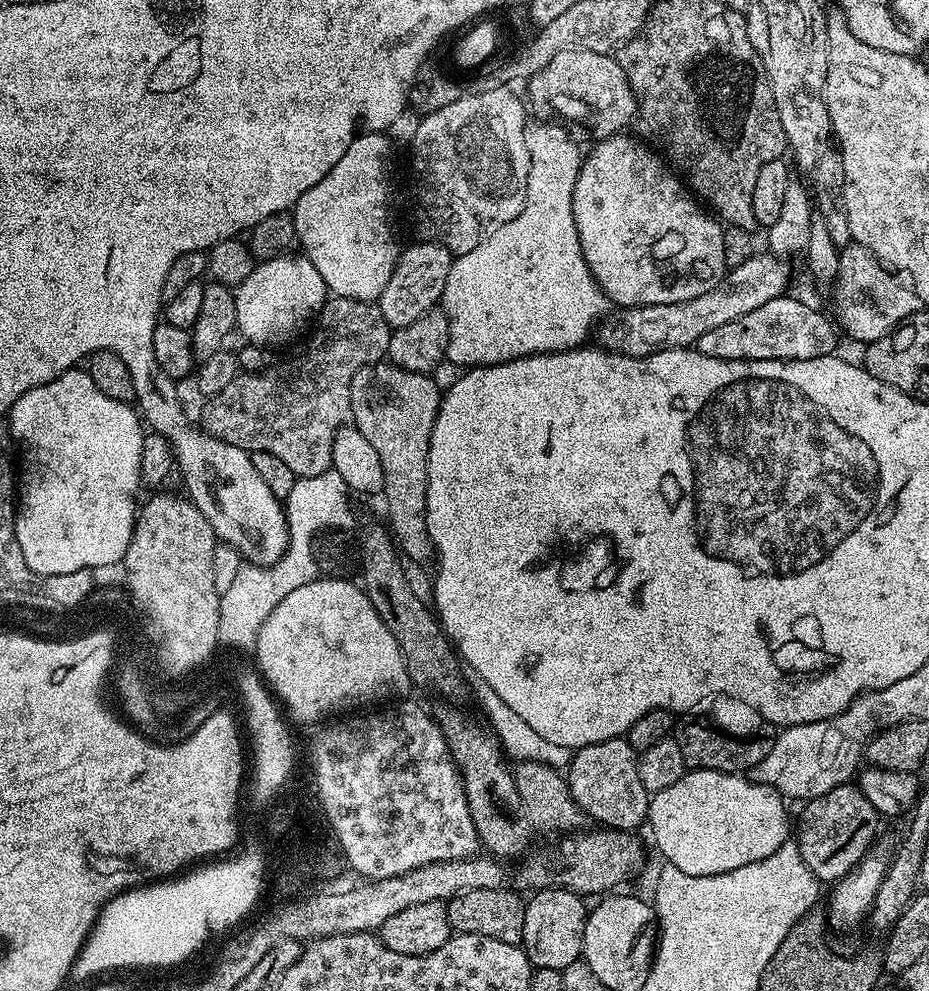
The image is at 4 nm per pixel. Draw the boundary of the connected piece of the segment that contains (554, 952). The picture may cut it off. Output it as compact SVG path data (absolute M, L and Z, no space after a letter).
M542 888L531 893L524 905L522 947L533 969L549 968L563 973L566 966L581 959L584 950L584 927L589 909L575 892L564 888Z

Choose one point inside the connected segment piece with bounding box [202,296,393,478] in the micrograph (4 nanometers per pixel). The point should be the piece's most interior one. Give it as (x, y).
(293, 410)

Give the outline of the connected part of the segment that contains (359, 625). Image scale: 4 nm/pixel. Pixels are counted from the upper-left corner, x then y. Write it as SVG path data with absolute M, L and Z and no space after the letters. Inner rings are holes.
M317 578L306 582L306 586L298 586L298 590L286 594L286 598L282 598L282 602L274 608L274 614L262 626L254 645L254 653L256 652L254 660L258 665L260 675L266 681L267 687L276 696L277 694L280 695L280 698L278 697L279 703L286 709L287 715L292 715L294 719L301 720L304 724L312 724L315 720L330 715L331 712L342 711L343 708L356 708L359 704L372 704L375 700L392 702L397 698L407 697L411 693L408 691L413 691L414 688L402 650L398 646L398 642L394 642L394 634L390 634L390 630L386 628L386 622L382 622L378 610L374 610L374 606L363 587L359 583L351 584L350 581L351 579L348 578Z

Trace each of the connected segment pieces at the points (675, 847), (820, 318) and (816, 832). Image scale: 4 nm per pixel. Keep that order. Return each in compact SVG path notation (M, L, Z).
M693 768L685 772L674 786L655 793L648 805L647 827L652 827L652 840L667 863L678 866L682 874L713 876L750 866L762 858L770 858L778 846L790 839L788 812L784 809L785 797L770 786L760 784L744 774Z
M785 294L766 302L766 306L758 306L758 310L750 310L750 314L742 314L742 318L734 318L734 322L725 322L722 326L714 326L714 330L706 330L706 334L702 334L702 338L698 338L694 347L697 352L706 354L706 358L722 358L723 360L809 360L810 358L822 358L823 356L831 356L837 351L836 332L838 336L838 328L829 317L828 320L818 309L811 308L810 305L803 304L800 300L795 300L791 294Z
M855 783L839 784L834 790L803 805L800 829L795 829L794 839L800 845L800 853L810 866L816 879L821 882L835 882L855 868L856 863L873 847L876 827L882 823L880 813L870 806L870 798L862 794Z

